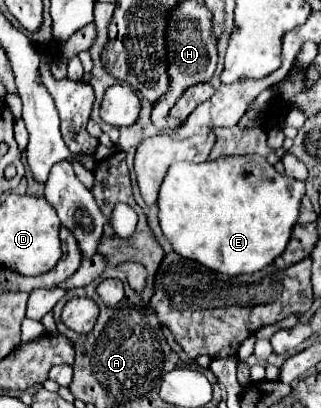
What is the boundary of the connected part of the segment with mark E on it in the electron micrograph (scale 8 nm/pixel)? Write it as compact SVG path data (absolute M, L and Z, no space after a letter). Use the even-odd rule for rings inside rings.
M227 156L227 158L217 158L217 160L207 160L207 162L201 162L201 164L193 164L193 162L175 162L171 164L171 168L167 170L167 176L163 180L163 186L159 190L159 200L157 200L157 206L159 206L159 224L161 224L161 230L163 234L169 238L169 242L173 244L173 250L177 254L181 254L183 258L191 258L191 260L197 260L199 264L215 270L215 272L221 272L221 274L229 274L229 276L237 276L237 274L251 274L251 272L259 272L263 270L265 266L273 264L275 258L279 258L283 254L283 250L287 248L289 244L289 238L291 238L291 230L295 228L297 224L297 218L299 218L299 208L301 208L301 200L305 196L305 182L297 180L297 178L291 178L291 176L285 176L285 174L279 174L263 156Z

